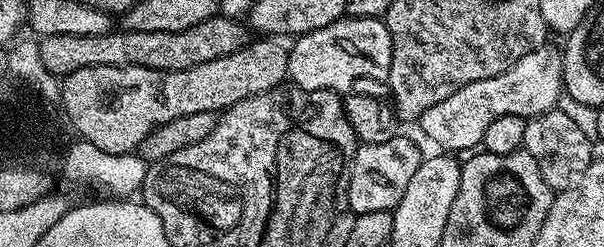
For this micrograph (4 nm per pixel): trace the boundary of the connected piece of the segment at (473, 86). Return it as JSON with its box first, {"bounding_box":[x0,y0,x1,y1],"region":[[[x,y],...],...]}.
{"bounding_box":[418,43,564,151],"region":[[[552,43],[539,45],[530,55],[522,55],[510,71],[502,71],[502,75],[494,75],[490,79],[478,79],[478,83],[466,83],[450,99],[442,99],[442,103],[434,103],[430,111],[426,111],[420,116],[418,128],[429,137],[436,145],[441,145],[441,150],[456,151],[452,149],[468,149],[472,151],[483,142],[486,135],[486,127],[494,123],[494,119],[499,119],[502,115],[518,115],[522,118],[537,117],[546,111],[557,108],[560,98],[564,93],[564,55],[559,48],[556,49]]]}

